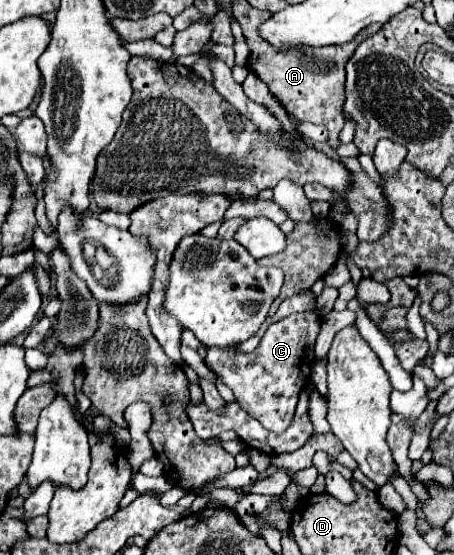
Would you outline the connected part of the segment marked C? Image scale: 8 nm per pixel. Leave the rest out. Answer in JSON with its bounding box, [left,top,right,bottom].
[206,310,320,432]

